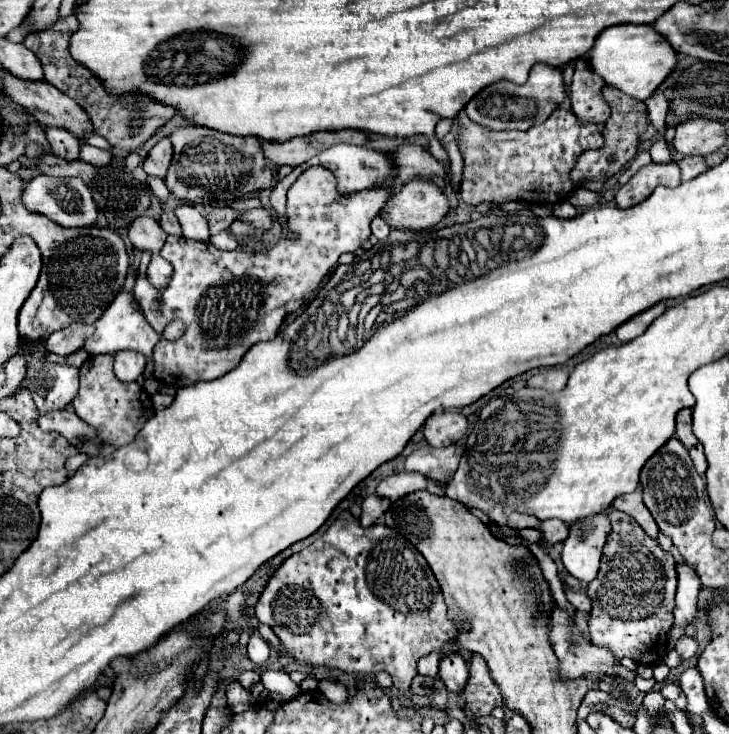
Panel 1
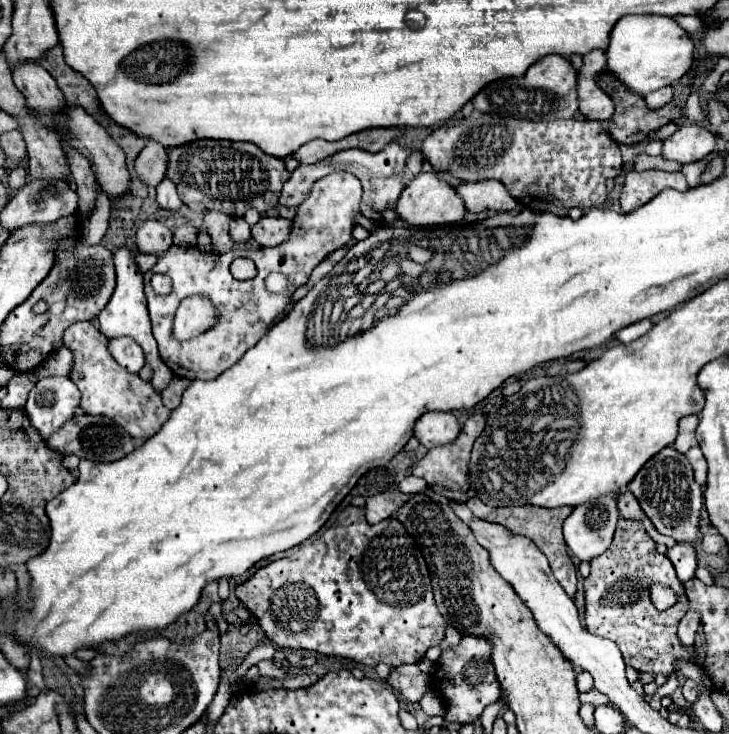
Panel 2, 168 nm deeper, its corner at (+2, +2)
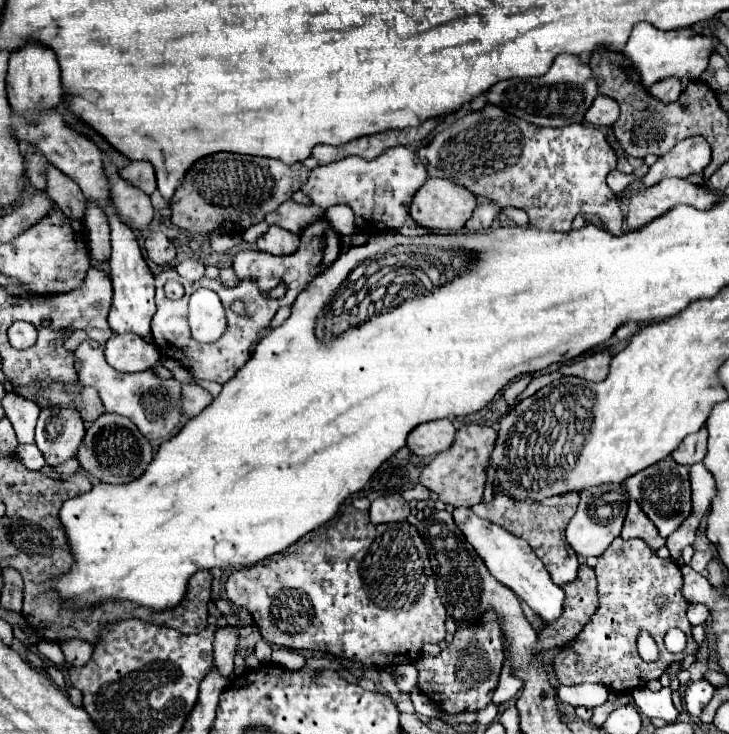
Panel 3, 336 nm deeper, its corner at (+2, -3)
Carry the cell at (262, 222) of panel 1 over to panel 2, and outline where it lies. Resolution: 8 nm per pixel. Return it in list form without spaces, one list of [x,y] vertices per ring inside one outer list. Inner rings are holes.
[[[260,217],[260,221],[252,227],[254,239],[264,247],[280,245],[288,239],[292,221],[286,221],[282,217]]]

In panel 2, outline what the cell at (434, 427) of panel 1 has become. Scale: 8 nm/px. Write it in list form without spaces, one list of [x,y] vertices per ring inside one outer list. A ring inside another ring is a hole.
[[[444,411],[424,413],[414,425],[414,435],[426,449],[452,443],[458,437],[458,433],[460,433],[458,419],[452,413]]]

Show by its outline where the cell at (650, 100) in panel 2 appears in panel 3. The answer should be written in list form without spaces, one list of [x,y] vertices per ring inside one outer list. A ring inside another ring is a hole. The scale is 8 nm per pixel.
[[[664,78],[662,82],[656,82],[650,92],[662,102],[676,102],[682,92],[682,82],[678,78]]]

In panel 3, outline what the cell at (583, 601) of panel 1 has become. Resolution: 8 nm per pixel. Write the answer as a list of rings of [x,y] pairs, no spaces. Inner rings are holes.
[[[494,490],[492,502],[480,502],[480,504],[472,506],[472,510],[476,516],[486,518],[486,520],[506,528],[508,532],[524,538],[530,544],[530,548],[534,550],[534,554],[544,562],[550,578],[556,584],[568,584],[576,578],[578,556],[576,556],[574,548],[570,548],[570,544],[564,540],[566,538],[564,530],[572,518],[572,514],[576,512],[578,498],[580,498],[578,492],[570,492],[570,494],[546,498],[542,502],[518,502],[518,500],[502,494],[500,490]]]

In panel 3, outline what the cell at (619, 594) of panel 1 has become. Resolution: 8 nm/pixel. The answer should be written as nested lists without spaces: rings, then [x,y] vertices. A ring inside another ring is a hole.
[[[616,538],[600,556],[594,570],[598,578],[600,608],[594,614],[592,622],[586,624],[584,630],[578,634],[578,638],[566,650],[554,656],[552,666],[560,684],[576,686],[592,682],[602,684],[612,692],[626,694],[630,690],[646,686],[646,682],[650,680],[658,680],[668,664],[696,652],[696,644],[690,634],[692,626],[686,618],[688,602],[680,592],[682,574],[674,560],[658,558],[642,540]],[[658,596],[666,596],[664,606],[656,604]],[[670,628],[680,628],[688,638],[688,644],[680,654],[672,654],[664,648],[664,634]],[[642,630],[648,630],[660,646],[658,662],[648,664],[638,656],[636,638]]]

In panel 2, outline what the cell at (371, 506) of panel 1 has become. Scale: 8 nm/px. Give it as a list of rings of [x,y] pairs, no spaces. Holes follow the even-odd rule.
[[[397,489],[387,490],[368,497],[366,499],[366,521],[370,525],[374,525],[386,517],[392,517],[404,501],[408,501],[408,495],[400,493]]]

